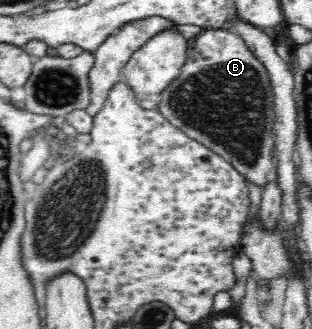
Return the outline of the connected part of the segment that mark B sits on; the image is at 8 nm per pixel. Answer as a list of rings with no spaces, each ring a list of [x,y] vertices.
[[[230,27],[205,28],[191,41],[189,55],[181,67],[180,74],[160,94],[159,112],[173,125],[186,131],[191,138],[219,154],[230,162],[243,179],[262,189],[270,172],[273,155],[275,95],[267,67],[255,56],[254,51],[247,47],[246,40]]]

